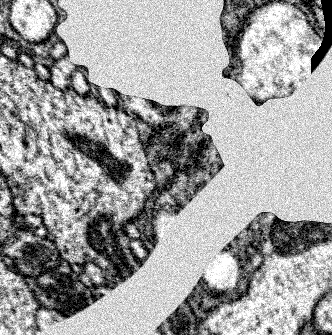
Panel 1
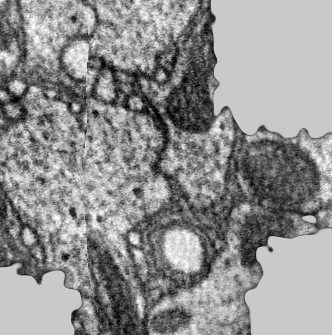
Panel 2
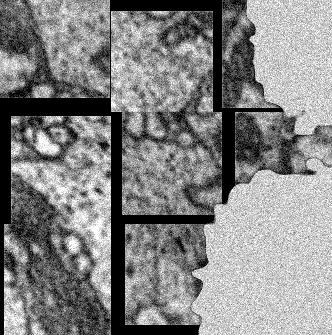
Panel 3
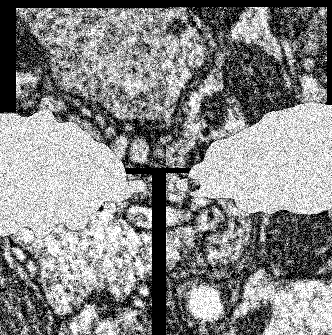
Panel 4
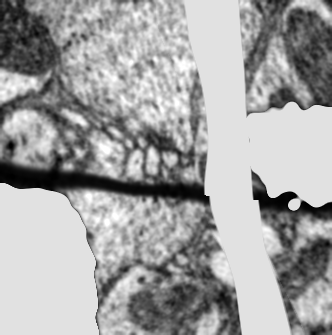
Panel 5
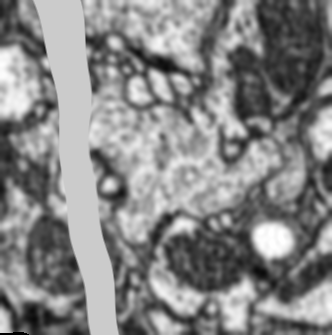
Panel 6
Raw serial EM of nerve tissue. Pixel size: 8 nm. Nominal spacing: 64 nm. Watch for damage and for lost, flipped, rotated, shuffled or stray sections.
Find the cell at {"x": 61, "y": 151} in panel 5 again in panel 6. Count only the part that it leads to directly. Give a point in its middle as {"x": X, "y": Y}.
{"x": 1, "y": 88}

